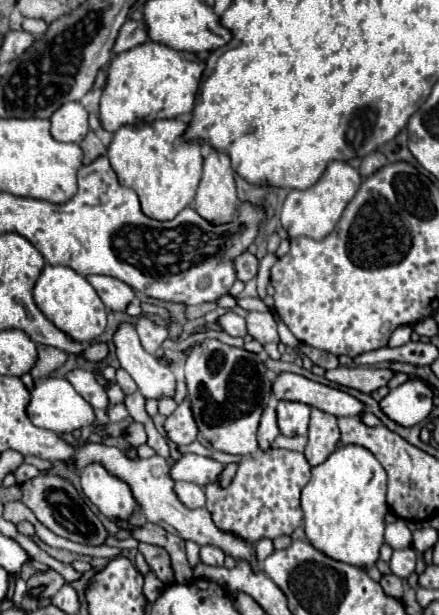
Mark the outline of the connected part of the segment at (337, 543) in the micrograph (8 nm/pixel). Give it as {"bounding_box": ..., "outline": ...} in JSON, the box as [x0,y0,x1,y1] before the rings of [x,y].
{"bounding_box":[300,445,388,567],"outline":[[[342,445],[330,453],[330,457],[312,467],[312,477],[302,489],[300,505],[304,511],[304,531],[308,541],[336,561],[344,561],[356,567],[370,567],[378,561],[380,547],[384,543],[384,515],[388,513],[386,505],[386,471],[380,461],[360,445]]]}

